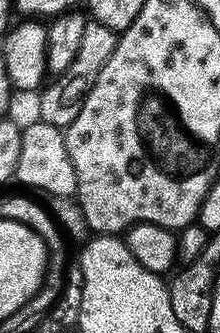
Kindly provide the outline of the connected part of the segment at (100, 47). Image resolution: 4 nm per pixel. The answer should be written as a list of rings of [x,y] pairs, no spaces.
[[[89,21],[87,32],[83,32],[79,53],[71,64],[71,68],[67,68],[67,72],[56,75],[40,91],[41,103],[37,106],[38,112],[41,113],[38,114],[40,121],[66,131],[71,124],[75,124],[75,120],[79,120],[79,112],[83,112],[83,104],[87,104],[87,96],[91,96],[91,88],[95,88],[95,80],[99,80],[103,68],[107,68],[107,60],[115,56],[118,37],[118,31],[104,27],[97,21]]]

